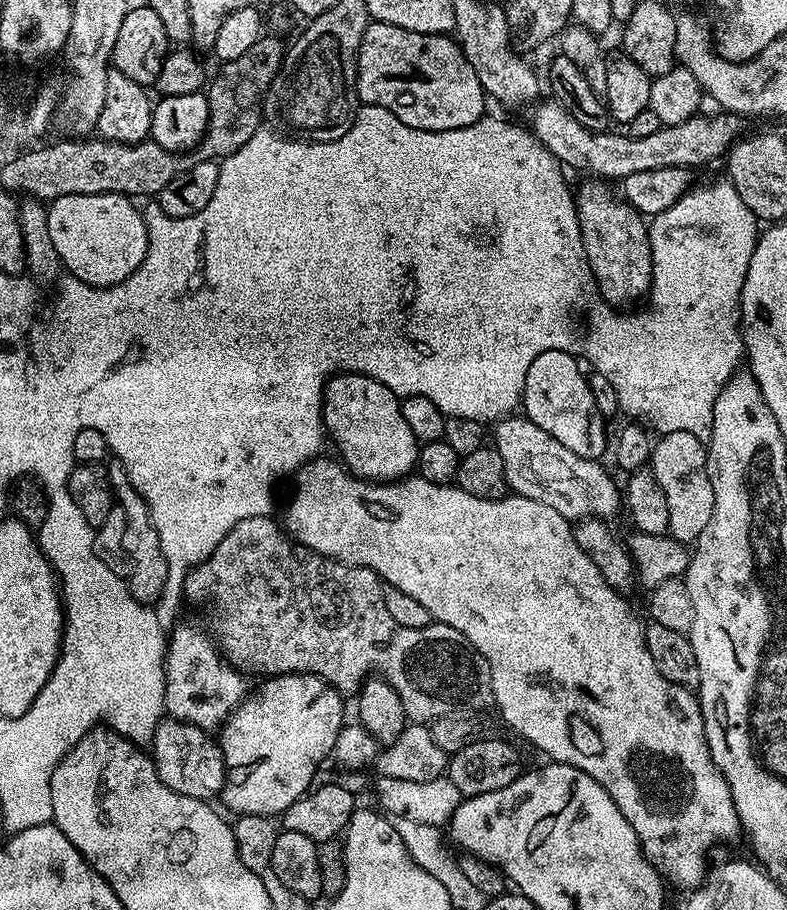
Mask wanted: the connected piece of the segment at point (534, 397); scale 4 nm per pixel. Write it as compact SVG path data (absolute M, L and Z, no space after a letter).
M546 350L530 362L530 370L526 370L522 412L534 426L558 438L566 450L574 450L574 454L582 458L600 460L604 452L605 421L594 402L588 376L580 373L579 366L572 360L575 359L571 352Z

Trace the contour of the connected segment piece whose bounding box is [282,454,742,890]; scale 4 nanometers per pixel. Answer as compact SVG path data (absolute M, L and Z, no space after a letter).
M327 454L307 463L295 473L296 489L292 492L292 501L282 515L282 524L289 536L307 548L313 548L331 560L341 560L343 564L353 564L369 568L379 574L384 584L394 586L398 590L410 594L414 602L426 606L430 610L433 621L445 624L458 630L488 660L490 678L492 679L492 699L495 707L500 707L500 716L524 739L529 740L540 752L548 755L549 761L558 764L569 764L594 778L610 798L622 810L622 818L634 826L634 834L638 834L638 842L642 846L645 858L669 885L677 884L683 890L700 887L706 879L710 867L708 851L712 848L712 840L728 840L731 836L741 835L740 816L734 806L734 798L730 794L730 786L726 778L718 770L710 752L710 746L704 737L704 719L697 693L691 688L683 688L681 684L662 678L658 666L654 666L654 658L650 658L650 650L646 650L644 624L632 613L625 597L602 578L602 570L582 554L582 546L578 546L573 521L567 520L554 506L546 506L537 500L525 496L509 494L501 500L474 498L474 494L466 494L466 490L452 484L435 484L426 482L419 474L409 474L402 480L391 482L369 482L352 475L339 459L331 460Z

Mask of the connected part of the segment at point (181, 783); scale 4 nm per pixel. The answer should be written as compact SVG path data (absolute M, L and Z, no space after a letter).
M161 719L154 738L150 742L150 755L156 761L158 778L170 790L186 794L190 798L211 801L224 790L226 761L219 743L207 740L205 729L181 720Z

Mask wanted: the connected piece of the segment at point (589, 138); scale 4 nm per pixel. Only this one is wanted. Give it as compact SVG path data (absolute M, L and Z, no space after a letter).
M541 99L531 109L533 110L532 124L530 123L532 135L542 142L542 146L546 146L546 150L550 150L550 154L556 157L561 165L569 164L580 172L588 172L584 174L594 178L605 178L610 182L613 182L612 180L623 182L630 174L638 174L638 170L695 169L696 164L708 164L719 156L721 159L736 143L742 132L741 117L724 110L717 111L715 113L717 116L697 114L681 124L662 126L654 130L654 134L646 134L646 138L634 138L623 131L595 132L586 130L582 122L575 121L570 110L566 110L556 99L547 99Z

